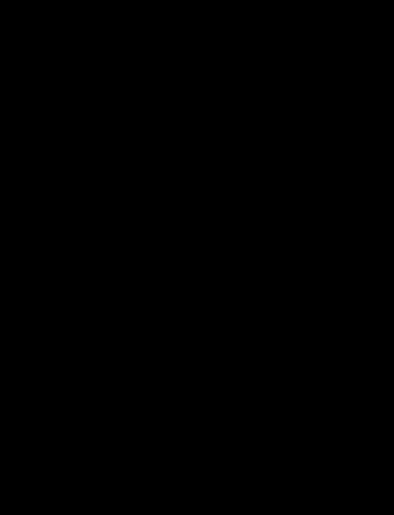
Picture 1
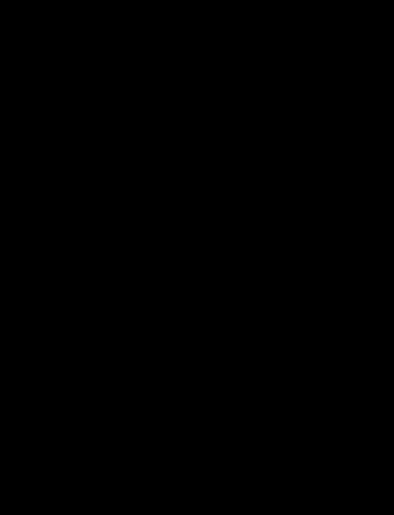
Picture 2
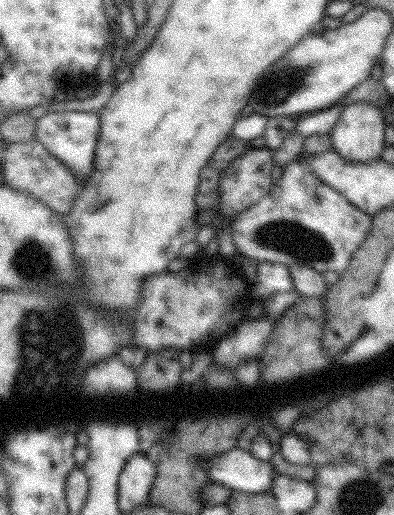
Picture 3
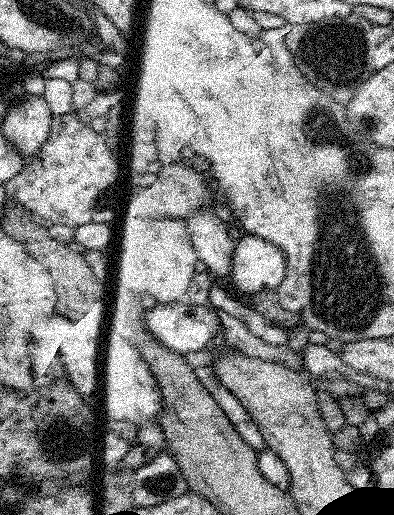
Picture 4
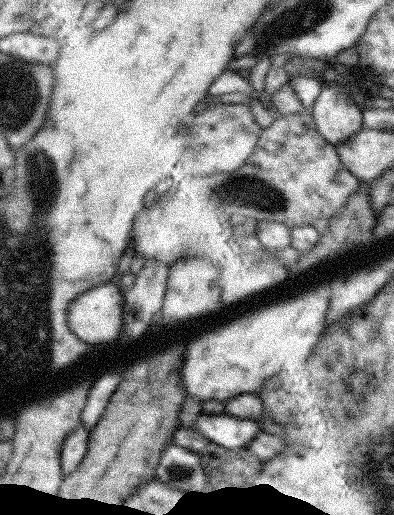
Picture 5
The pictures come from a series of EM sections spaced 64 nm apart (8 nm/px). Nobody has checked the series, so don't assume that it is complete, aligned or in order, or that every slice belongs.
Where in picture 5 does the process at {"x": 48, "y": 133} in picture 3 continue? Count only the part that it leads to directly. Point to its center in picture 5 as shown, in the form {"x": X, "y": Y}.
{"x": 38, "y": 50}

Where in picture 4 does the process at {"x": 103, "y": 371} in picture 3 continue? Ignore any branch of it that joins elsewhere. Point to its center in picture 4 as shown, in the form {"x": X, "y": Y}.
{"x": 258, "y": 266}

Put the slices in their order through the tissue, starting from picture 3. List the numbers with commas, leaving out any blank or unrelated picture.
3, 5, 4

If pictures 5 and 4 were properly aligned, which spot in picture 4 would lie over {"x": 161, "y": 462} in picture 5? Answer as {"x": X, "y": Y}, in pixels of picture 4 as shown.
{"x": 178, "y": 471}

